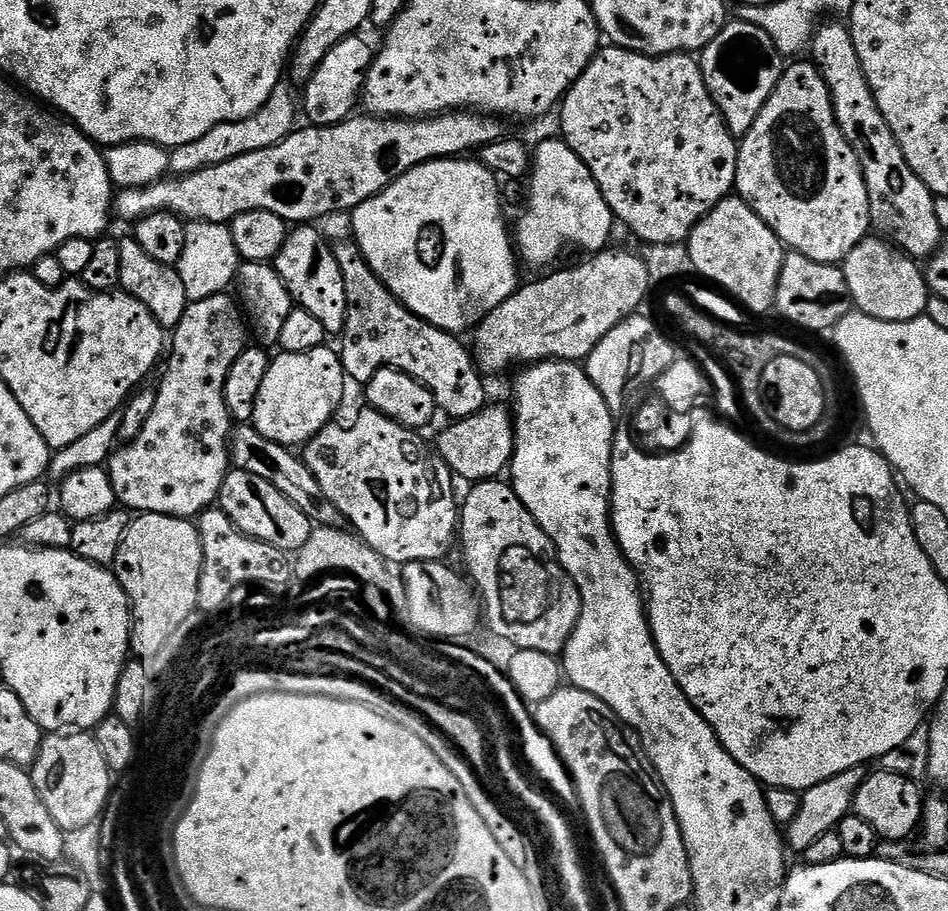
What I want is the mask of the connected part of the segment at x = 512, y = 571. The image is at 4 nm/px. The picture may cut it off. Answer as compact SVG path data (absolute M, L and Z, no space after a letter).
M497 478L473 483L469 488L472 489L469 490L468 497L465 500L463 497L462 500L464 560L468 563L467 575L478 589L478 596L482 601L482 616L483 619L484 616L488 619L489 630L494 635L501 636L506 643L513 644L511 647L516 650L538 650L551 656L563 653L580 617L580 595L575 582L568 577L557 560L556 547L538 526L530 510L526 510L511 483Z

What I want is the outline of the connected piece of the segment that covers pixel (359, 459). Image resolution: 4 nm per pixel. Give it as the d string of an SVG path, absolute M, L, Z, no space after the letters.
M365 407L364 413L353 422L349 428L339 428L336 422L327 424L314 439L308 441L302 448L302 459L314 474L314 478L318 478L318 486L322 486L326 498L330 498L330 502L334 506L338 506L338 510L345 516L349 525L354 529L356 535L362 537L365 542L370 545L378 555L393 566L403 566L410 562L426 562L427 560L443 561L444 556L452 548L452 543L458 540L458 496L456 500L456 492L452 489L454 477L452 471L446 466L446 462L440 457L433 448L431 443L428 444L423 440L419 431L402 426L398 422L394 422L390 418L386 418L386 414L376 411L374 408Z

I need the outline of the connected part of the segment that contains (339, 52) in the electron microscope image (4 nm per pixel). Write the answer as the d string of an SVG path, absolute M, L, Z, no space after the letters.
M359 35L347 36L345 40L338 42L338 46L334 46L334 50L330 50L330 54L326 54L326 58L322 58L318 70L314 70L314 74L309 78L307 84L303 85L302 112L303 115L304 112L308 115L307 123L309 125L318 128L332 128L353 115L354 109L352 107L355 104L357 107L358 101L361 99L364 80L368 77L368 67L372 64L374 55L374 48L371 48L366 41L360 39Z

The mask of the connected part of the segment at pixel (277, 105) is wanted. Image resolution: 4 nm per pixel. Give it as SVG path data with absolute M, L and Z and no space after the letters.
M281 86L250 118L239 120L233 124L214 126L210 134L202 134L198 142L186 142L186 146L173 148L170 152L170 168L175 175L184 176L188 172L201 172L215 164L238 158L242 154L250 154L254 150L266 150L278 141L284 140L297 127L298 100L292 97L293 89Z

